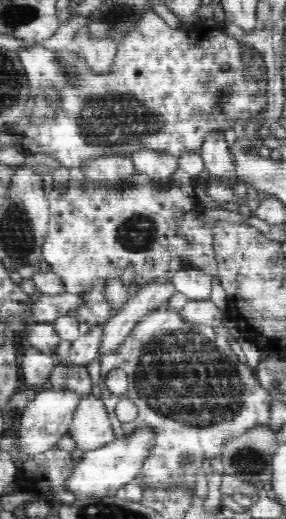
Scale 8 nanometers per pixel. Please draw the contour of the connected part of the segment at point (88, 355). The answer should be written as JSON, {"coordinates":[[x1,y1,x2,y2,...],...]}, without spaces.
{"coordinates":[[103,325,93,326,87,333,81,334,74,342,67,357,62,360,66,367,86,367,97,358,103,337]]}

